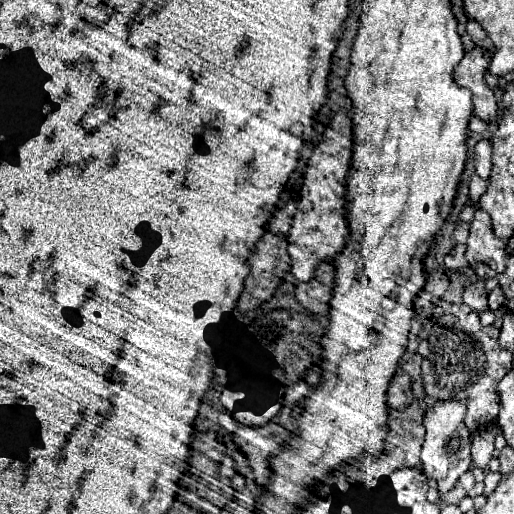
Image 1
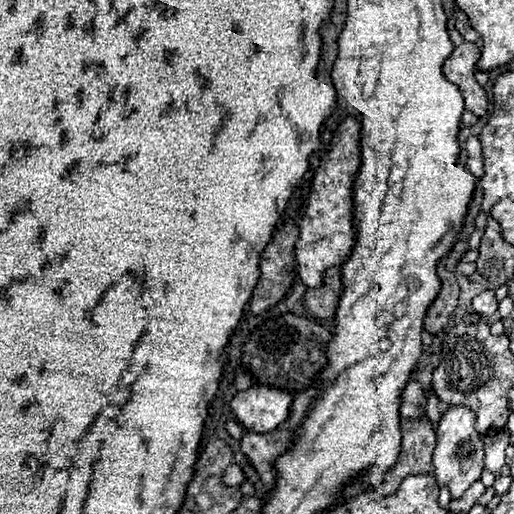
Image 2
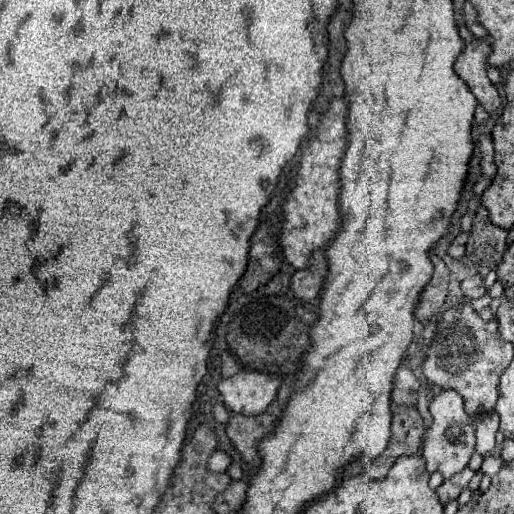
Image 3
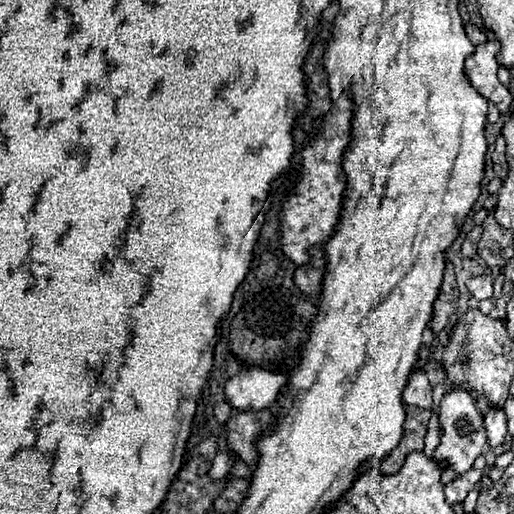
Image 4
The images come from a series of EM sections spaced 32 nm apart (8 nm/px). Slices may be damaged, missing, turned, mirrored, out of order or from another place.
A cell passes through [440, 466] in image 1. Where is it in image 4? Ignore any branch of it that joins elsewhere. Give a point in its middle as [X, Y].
[462, 428]

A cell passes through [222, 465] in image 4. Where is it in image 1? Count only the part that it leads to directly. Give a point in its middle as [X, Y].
[227, 469]

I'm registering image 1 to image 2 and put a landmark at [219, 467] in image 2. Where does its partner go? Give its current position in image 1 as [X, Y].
[208, 461]

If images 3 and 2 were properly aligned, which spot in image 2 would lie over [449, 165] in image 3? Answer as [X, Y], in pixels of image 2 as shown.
[460, 181]

